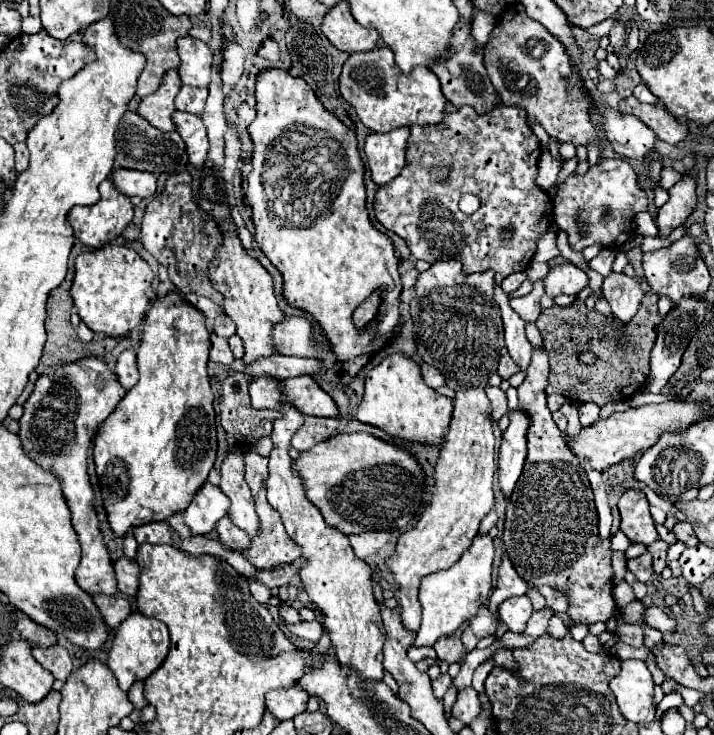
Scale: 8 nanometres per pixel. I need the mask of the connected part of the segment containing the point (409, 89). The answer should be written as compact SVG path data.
M388 47L368 53L352 53L340 73L340 93L352 103L360 121L374 133L388 133L404 125L430 125L444 119L446 99L438 77L428 71L428 67L416 67L412 75L404 75Z

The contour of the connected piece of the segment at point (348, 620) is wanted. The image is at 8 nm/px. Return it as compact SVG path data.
M248 375L248 379L250 379L250 397L254 409L280 413L280 417L274 419L274 431L270 435L274 447L268 457L270 475L266 481L266 489L268 489L268 503L280 513L286 533L302 547L302 557L308 561L300 571L300 579L312 603L316 603L318 609L324 613L324 629L332 641L332 647L336 649L336 657L340 665L354 669L364 679L382 681L384 677L382 649L386 641L386 629L382 625L380 607L372 595L370 565L354 555L348 535L326 523L320 509L306 497L304 481L292 469L294 461L290 457L290 449L292 449L290 441L294 433L304 425L306 415L300 409L296 409L292 403L282 401L284 379L270 377L270 375Z

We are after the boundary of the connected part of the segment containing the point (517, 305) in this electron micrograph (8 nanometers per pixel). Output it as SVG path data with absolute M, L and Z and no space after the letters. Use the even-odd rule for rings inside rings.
M538 279L530 295L510 299L510 305L514 307L514 311L516 311L524 321L536 321L538 315L540 315L540 311L542 311L542 307L540 307L542 295L544 295L544 279Z

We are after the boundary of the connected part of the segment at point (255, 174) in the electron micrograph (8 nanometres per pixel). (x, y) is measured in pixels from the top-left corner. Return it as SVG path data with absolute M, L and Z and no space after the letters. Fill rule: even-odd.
M262 69L256 75L256 113L256 119L248 125L254 153L246 203L252 207L258 247L282 273L288 303L316 317L338 361L346 363L362 353L372 353L374 343L388 339L400 321L398 295L402 285L394 243L368 217L364 163L356 147L356 133L320 103L314 89L302 77L292 77L284 69ZM378 287L384 289L384 317L380 315L364 329L356 329L352 321L354 309Z

